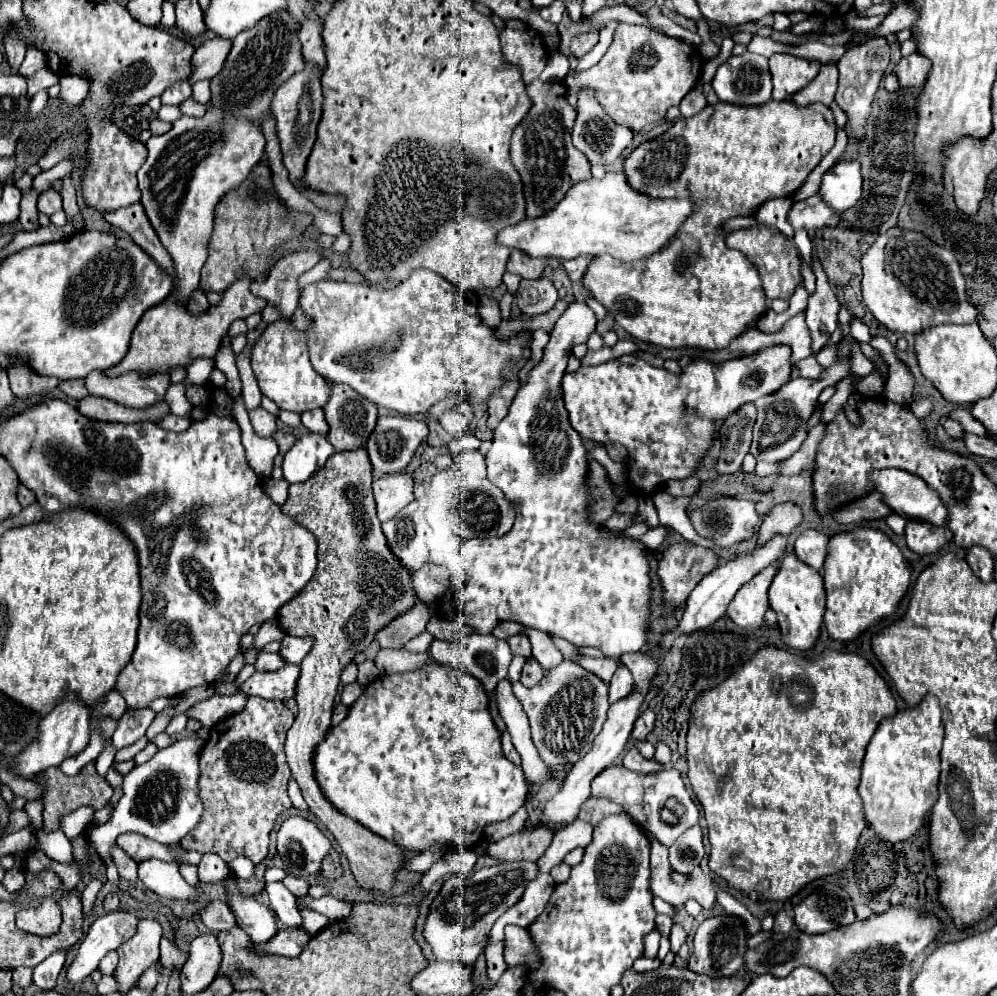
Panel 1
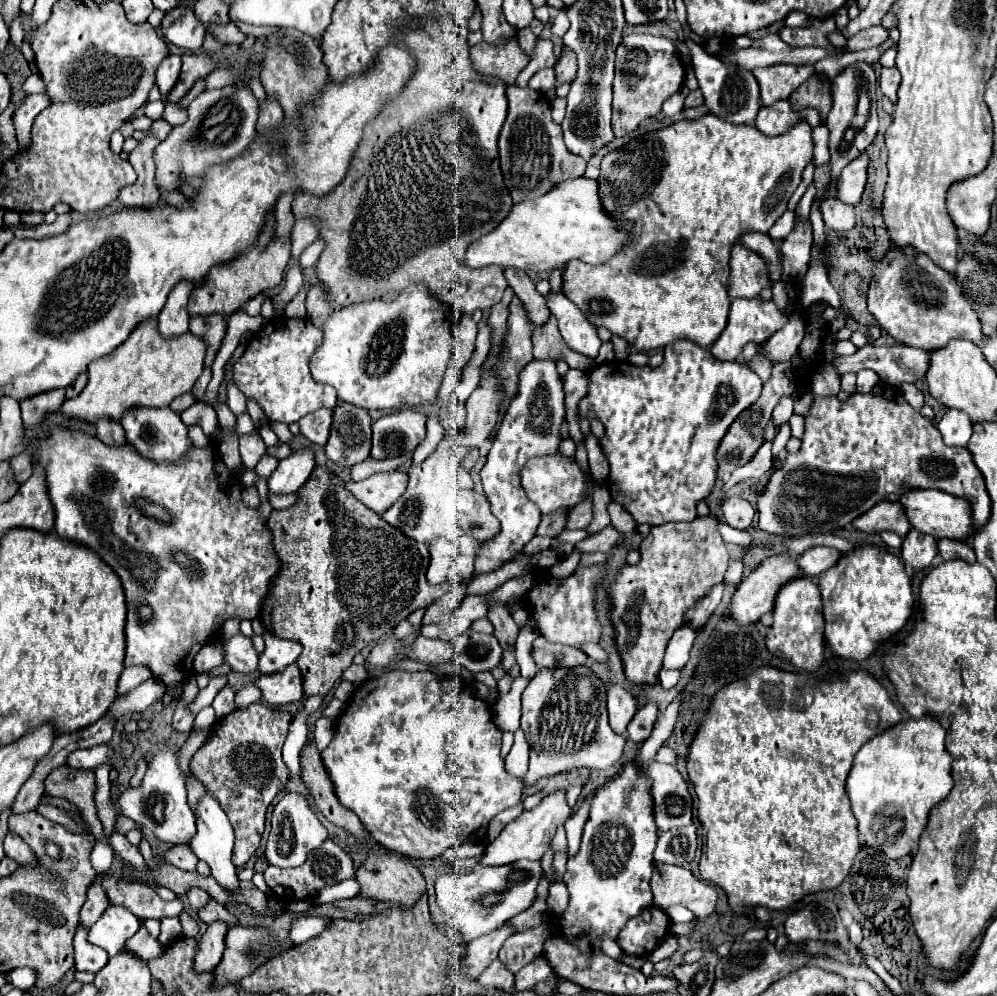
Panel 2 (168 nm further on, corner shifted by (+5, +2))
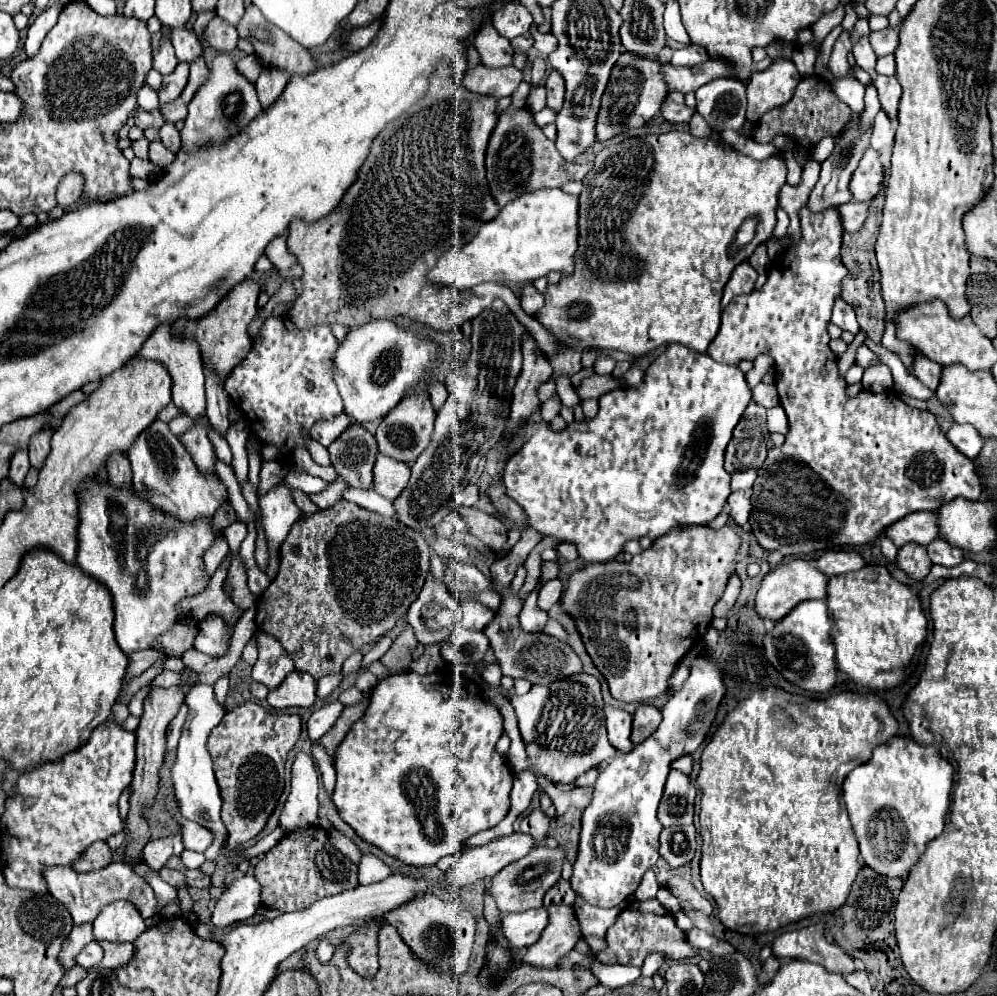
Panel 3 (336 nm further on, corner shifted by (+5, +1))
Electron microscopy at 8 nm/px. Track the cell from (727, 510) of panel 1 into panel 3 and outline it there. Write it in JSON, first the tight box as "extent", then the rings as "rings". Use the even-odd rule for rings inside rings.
{"extent":[727,491,751,525],"rings":[[[733,491],[733,493],[729,495],[727,507],[729,507],[729,511],[731,511],[731,519],[733,519],[737,525],[743,525],[743,523],[749,519],[751,501],[745,491]]]}

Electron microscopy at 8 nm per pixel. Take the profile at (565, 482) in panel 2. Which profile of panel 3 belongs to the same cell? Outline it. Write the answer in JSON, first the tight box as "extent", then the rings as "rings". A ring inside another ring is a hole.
{"extent":[503,345,751,563],"rings":[[[669,345],[667,351],[653,361],[653,365],[647,369],[647,375],[643,383],[635,389],[615,389],[599,399],[599,413],[593,419],[583,419],[583,421],[573,421],[561,432],[551,431],[549,427],[537,429],[523,445],[521,449],[511,455],[505,463],[503,471],[503,485],[507,497],[511,497],[515,503],[521,505],[521,509],[527,515],[527,523],[531,529],[541,533],[543,537],[553,537],[563,543],[573,543],[577,547],[579,557],[585,563],[607,563],[617,559],[623,553],[623,547],[627,541],[639,541],[641,537],[649,539],[659,539],[667,535],[671,529],[683,529],[683,527],[693,527],[693,525],[709,525],[723,509],[727,503],[727,497],[731,495],[731,475],[723,469],[723,455],[725,447],[731,441],[731,433],[741,419],[745,407],[751,401],[751,389],[745,381],[745,375],[741,373],[739,367],[735,365],[721,365],[715,363],[709,355],[705,353],[695,353],[683,345]]]}

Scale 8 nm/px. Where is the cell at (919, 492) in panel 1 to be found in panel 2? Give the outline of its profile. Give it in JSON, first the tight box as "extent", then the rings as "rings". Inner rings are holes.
{"extent":[901,488,973,540],"rings":[[[911,488],[901,494],[901,506],[905,516],[911,520],[911,526],[917,528],[919,532],[927,532],[935,536],[937,540],[941,538],[951,538],[951,540],[965,540],[967,536],[973,534],[971,530],[971,508],[965,500],[955,498],[947,492],[939,490],[923,490],[923,488]]]}

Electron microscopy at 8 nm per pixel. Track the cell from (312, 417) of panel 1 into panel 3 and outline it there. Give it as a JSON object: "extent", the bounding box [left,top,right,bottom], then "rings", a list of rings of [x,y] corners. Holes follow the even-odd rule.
{"extent":[311,413,353,447],"rings":[[[341,413],[339,417],[335,417],[335,421],[325,421],[325,423],[315,425],[315,429],[311,429],[311,437],[319,441],[323,447],[329,447],[351,425],[353,425],[351,417]]]}

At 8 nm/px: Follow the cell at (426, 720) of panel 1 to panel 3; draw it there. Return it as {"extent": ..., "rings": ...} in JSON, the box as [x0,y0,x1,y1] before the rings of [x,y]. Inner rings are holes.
{"extent":[333,671,513,867],"rings":[[[403,671],[403,673],[391,675],[391,677],[385,677],[383,681],[379,681],[373,687],[369,707],[365,709],[363,717],[353,725],[351,733],[347,733],[347,737],[339,745],[339,751],[335,755],[337,785],[335,785],[335,793],[333,793],[333,803],[339,809],[341,819],[347,825],[351,825],[363,841],[379,847],[381,851],[399,859],[405,865],[415,865],[415,867],[435,865],[445,855],[461,855],[469,837],[477,835],[479,831],[495,827],[499,821],[503,821],[503,817],[509,811],[509,805],[511,805],[509,803],[509,793],[511,793],[511,787],[513,787],[513,771],[511,771],[507,759],[501,757],[495,751],[495,743],[499,741],[501,735],[503,735],[503,715],[501,715],[501,711],[495,705],[491,705],[483,697],[483,691],[477,687],[477,683],[467,679],[465,675],[441,673],[441,671],[429,673],[429,675],[419,675],[419,673],[413,673],[413,671]]]}

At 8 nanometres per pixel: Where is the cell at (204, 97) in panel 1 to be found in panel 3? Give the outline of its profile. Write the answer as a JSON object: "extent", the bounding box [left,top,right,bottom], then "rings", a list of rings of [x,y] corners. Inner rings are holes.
{"extent":[237,55,263,83],"rings":[[[247,55],[247,57],[243,57],[243,59],[237,63],[237,69],[239,69],[251,83],[255,83],[257,77],[259,77],[259,73],[261,73],[261,69],[263,69],[263,63],[261,63],[261,59],[255,57],[255,55]]]}

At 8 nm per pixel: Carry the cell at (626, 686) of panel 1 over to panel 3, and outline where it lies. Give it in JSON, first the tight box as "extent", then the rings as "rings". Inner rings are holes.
{"extent":[605,707,633,753],"rings":[[[605,707],[605,723],[607,723],[607,739],[609,743],[621,751],[621,753],[629,753],[633,749],[631,743],[631,715],[623,709],[615,709],[615,707]]]}

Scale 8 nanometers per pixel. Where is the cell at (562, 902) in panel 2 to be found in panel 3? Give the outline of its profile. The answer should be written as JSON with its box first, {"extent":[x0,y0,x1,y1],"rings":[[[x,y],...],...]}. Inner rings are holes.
{"extent":[521,905,581,969],"rings":[[[551,905],[549,907],[549,925],[539,937],[539,941],[531,947],[527,947],[521,953],[521,961],[551,969],[557,965],[559,957],[567,955],[575,943],[581,939],[579,921],[575,917],[573,907],[569,905]]]}

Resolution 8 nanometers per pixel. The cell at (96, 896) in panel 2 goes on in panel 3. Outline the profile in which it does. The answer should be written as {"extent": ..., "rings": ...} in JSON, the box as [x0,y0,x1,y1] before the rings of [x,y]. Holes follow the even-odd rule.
{"extent":[59,925,93,969],"rings":[[[77,925],[77,927],[73,927],[73,931],[65,939],[61,955],[59,955],[59,963],[63,965],[63,969],[75,967],[75,957],[91,941],[93,941],[93,927],[91,925]]]}

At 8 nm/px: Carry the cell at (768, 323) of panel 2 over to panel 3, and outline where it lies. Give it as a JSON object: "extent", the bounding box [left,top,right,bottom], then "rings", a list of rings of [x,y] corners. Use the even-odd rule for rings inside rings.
{"extent":[707,207,981,557],"rings":[[[803,207],[799,221],[799,243],[781,251],[771,265],[767,283],[759,291],[731,299],[723,309],[721,329],[707,351],[713,361],[729,365],[755,361],[757,355],[771,355],[775,361],[775,385],[779,403],[789,419],[789,431],[785,443],[769,449],[767,459],[757,469],[749,523],[763,549],[779,551],[785,557],[829,551],[839,545],[867,545],[905,515],[923,509],[933,511],[935,499],[963,497],[975,501],[981,497],[981,479],[975,463],[947,441],[931,411],[905,405],[895,391],[861,391],[857,397],[845,393],[847,381],[839,375],[827,333],[833,301],[839,297],[841,281],[847,275],[839,253],[843,237],[841,215],[837,207],[827,207],[819,213]]]}

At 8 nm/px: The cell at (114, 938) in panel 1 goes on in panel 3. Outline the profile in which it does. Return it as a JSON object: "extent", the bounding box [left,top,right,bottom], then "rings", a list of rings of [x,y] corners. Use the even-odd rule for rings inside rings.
{"extent":[93,901,147,941],"rings":[[[129,901],[107,905],[93,921],[93,935],[97,941],[135,941],[143,929],[147,929],[145,921]]]}

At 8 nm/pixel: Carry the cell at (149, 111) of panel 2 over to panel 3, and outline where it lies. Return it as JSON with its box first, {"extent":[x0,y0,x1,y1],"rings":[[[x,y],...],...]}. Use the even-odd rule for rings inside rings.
{"extent":[137,83,159,111],"rings":[[[145,83],[145,85],[137,91],[137,103],[139,103],[139,107],[145,109],[145,111],[155,109],[155,105],[159,103],[159,101],[157,101],[157,91],[151,89],[151,87]]]}

